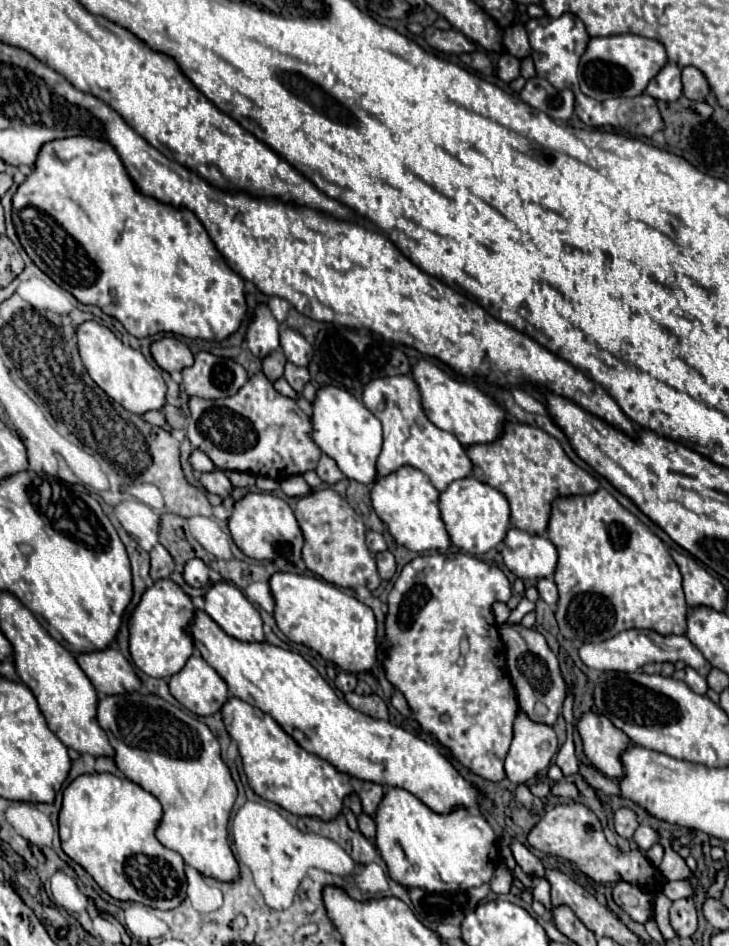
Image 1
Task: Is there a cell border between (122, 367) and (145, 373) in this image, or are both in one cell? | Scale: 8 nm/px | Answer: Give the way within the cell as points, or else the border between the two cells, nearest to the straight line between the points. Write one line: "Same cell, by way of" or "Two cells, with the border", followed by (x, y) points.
Same cell, by way of (144, 373)

